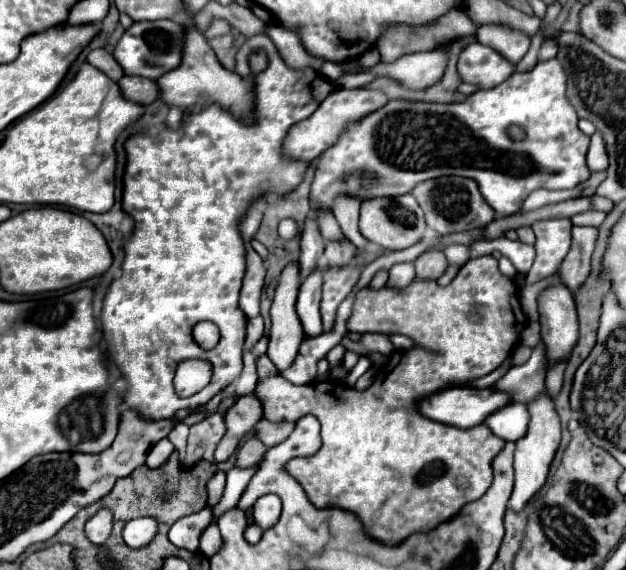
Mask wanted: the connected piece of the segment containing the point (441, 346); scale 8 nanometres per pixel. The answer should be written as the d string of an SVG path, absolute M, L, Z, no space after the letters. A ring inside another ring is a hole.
M491 255L469 259L447 287L439 287L435 281L415 279L411 287L403 291L395 291L391 287L383 287L379 291L369 287L361 289L355 297L353 315L347 323L349 332L401 333L413 339L415 347L405 351L403 359L393 363L391 371L389 365L385 365L365 391L357 391L331 379L309 385L293 385L285 377L267 377L259 381L259 399L265 403L263 407L267 407L267 419L273 423L295 423L303 415L315 415L321 423L321 449L313 457L291 459L287 463L287 471L301 483L315 507L343 507L353 511L363 519L369 535L381 543L393 545L411 533L435 529L439 523L457 515L463 505L485 495L493 483L491 463L503 449L505 441L497 439L487 425L457 429L425 419L417 411L417 403L435 391L461 385L467 387L473 379L495 371L519 343L525 325L527 317L519 305L517 283L499 271L497 259Z

